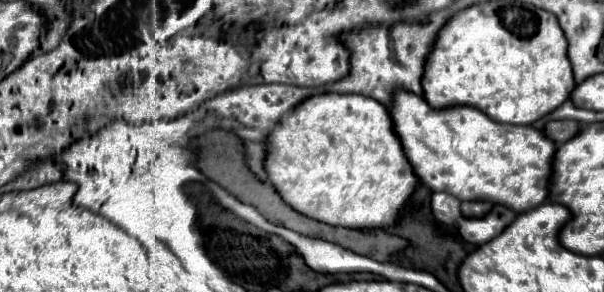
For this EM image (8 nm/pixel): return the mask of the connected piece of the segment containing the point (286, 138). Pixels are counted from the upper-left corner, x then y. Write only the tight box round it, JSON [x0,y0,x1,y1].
[265,93,419,227]

